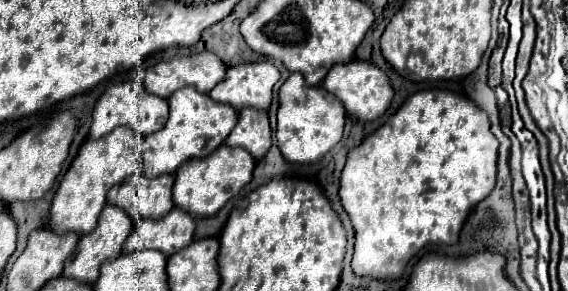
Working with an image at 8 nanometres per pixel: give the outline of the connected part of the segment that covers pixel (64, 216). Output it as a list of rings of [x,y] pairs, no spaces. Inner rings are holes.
[[[117,127],[109,135],[101,139],[87,139],[75,161],[71,163],[69,171],[59,183],[59,189],[53,197],[51,211],[49,211],[49,229],[55,233],[77,233],[85,235],[97,225],[97,217],[105,205],[107,191],[125,181],[127,177],[135,175],[141,171],[143,161],[141,161],[141,145],[137,143],[137,133],[131,127]]]

